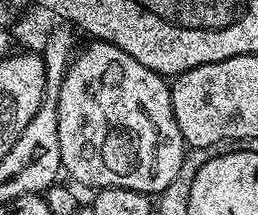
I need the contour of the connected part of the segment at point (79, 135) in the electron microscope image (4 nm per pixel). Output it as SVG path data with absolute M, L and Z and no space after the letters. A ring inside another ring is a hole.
M102 41L88 44L84 51L82 48L72 58L59 94L57 137L61 137L63 171L90 189L124 187L154 196L167 188L173 177L177 177L177 169L181 169L185 154L181 129L177 129L177 117L173 117L168 80L141 65L141 61L129 57L129 53L117 45Z

